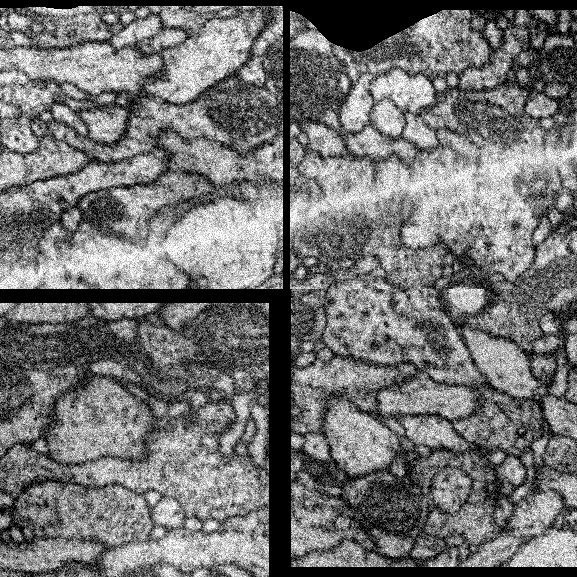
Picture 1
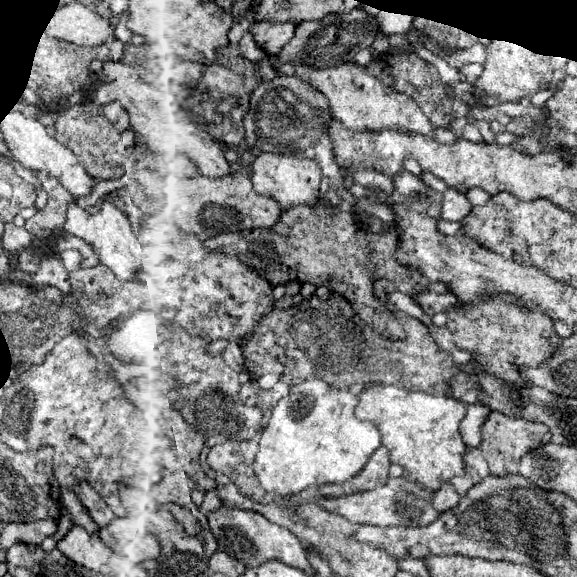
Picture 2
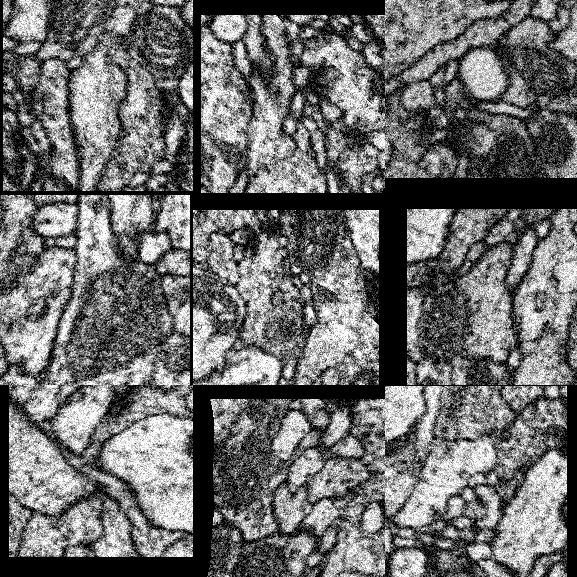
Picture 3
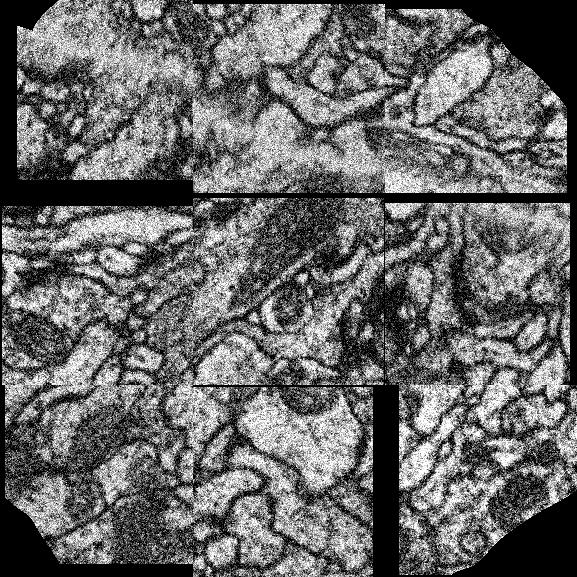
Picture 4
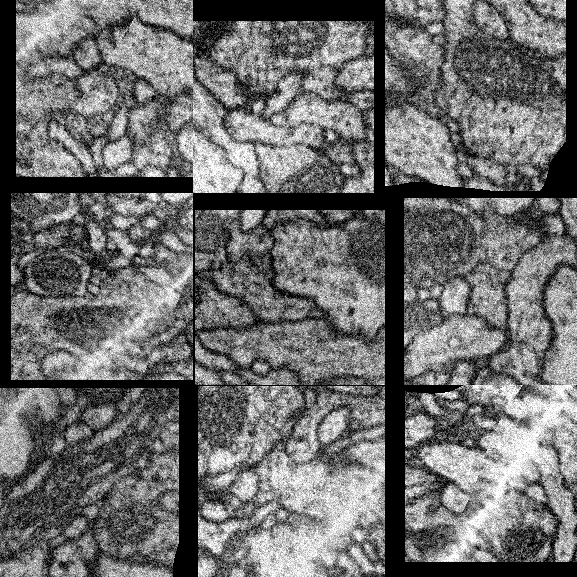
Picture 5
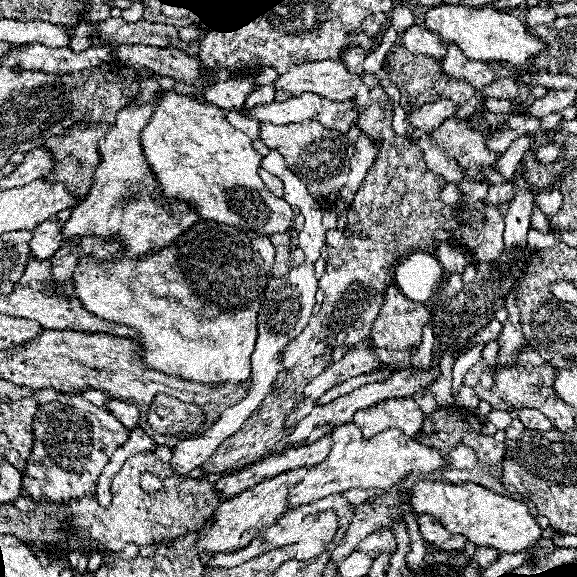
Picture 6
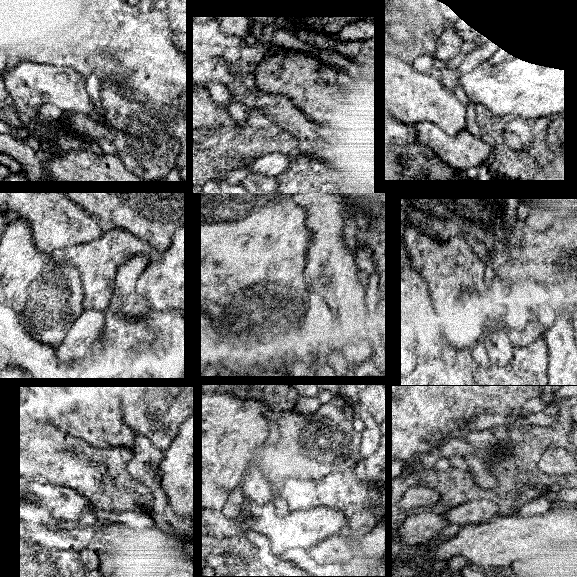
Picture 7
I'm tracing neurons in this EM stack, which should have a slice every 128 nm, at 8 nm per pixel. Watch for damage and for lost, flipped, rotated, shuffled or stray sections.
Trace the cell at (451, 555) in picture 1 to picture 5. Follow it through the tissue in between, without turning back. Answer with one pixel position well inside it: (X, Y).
(192, 148)

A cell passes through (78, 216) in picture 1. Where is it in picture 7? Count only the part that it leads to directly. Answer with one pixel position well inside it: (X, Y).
(87, 327)

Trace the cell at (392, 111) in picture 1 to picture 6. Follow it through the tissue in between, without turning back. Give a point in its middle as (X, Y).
(422, 41)

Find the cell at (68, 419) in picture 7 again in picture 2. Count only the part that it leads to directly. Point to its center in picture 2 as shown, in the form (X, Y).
(359, 565)

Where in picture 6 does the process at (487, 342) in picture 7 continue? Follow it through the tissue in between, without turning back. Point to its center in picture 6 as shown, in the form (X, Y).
(450, 257)

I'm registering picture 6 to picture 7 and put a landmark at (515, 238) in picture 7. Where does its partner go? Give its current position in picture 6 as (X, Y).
(440, 368)

